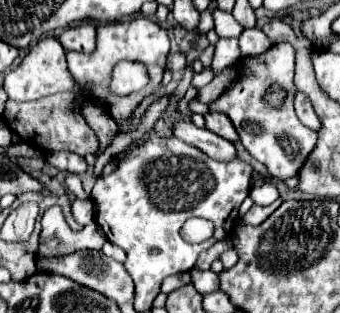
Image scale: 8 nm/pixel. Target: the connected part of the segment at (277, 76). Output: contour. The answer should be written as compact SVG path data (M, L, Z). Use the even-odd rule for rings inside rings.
M284 42L284 44L276 44L262 56L244 60L242 80L232 84L218 100L214 100L208 106L212 112L226 114L232 120L244 148L258 162L262 162L272 176L282 178L282 180L298 176L298 168L302 168L302 162L306 162L306 158L310 156L310 152L314 150L316 140L318 140L318 134L314 130L306 128L294 112L294 96L296 96L294 54L296 54L296 50L292 48L292 44ZM270 82L280 82L280 86L284 86L288 90L288 98L282 104L282 108L272 108L272 106L264 104L264 100L262 100Z

